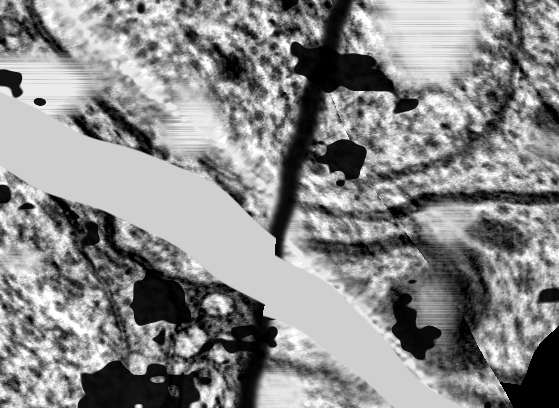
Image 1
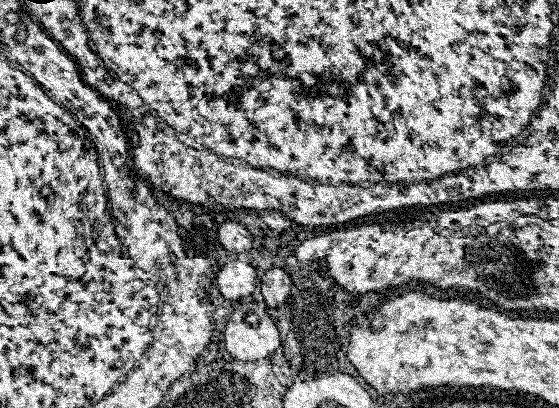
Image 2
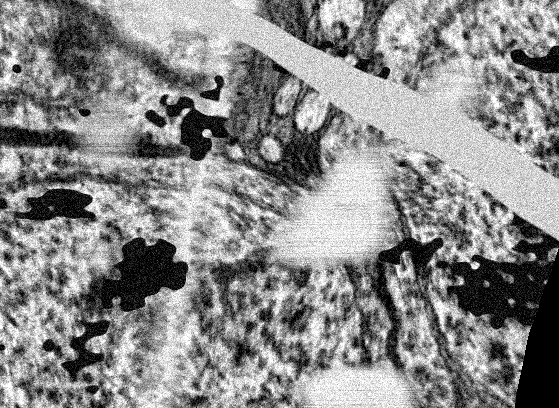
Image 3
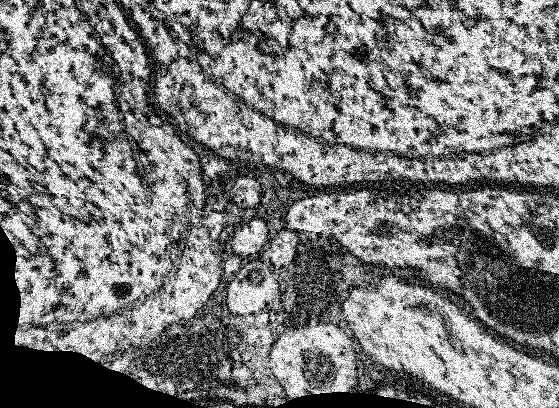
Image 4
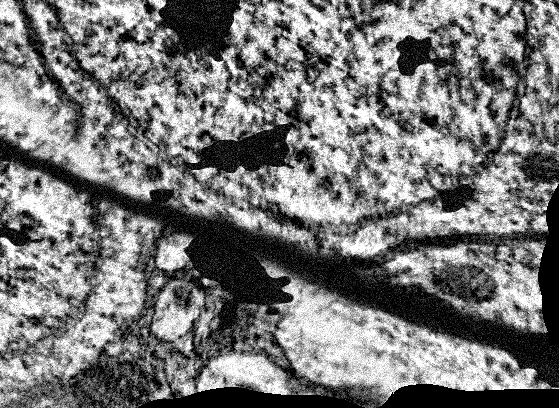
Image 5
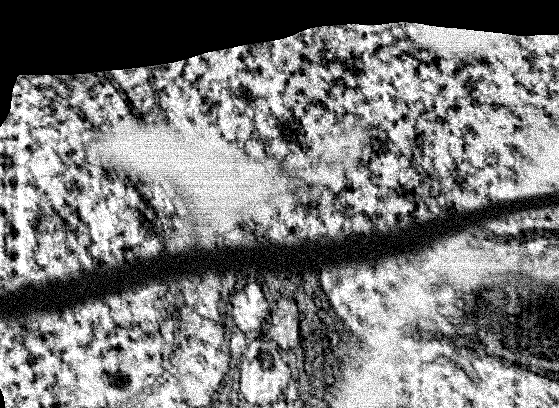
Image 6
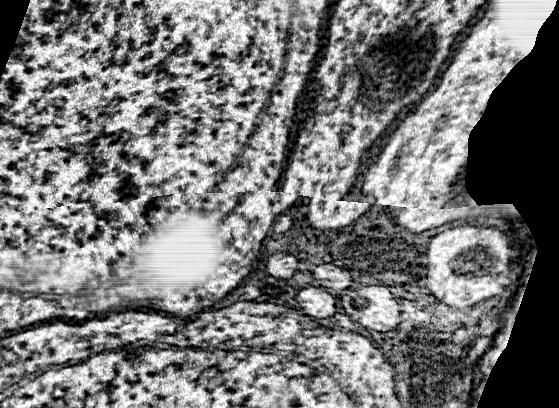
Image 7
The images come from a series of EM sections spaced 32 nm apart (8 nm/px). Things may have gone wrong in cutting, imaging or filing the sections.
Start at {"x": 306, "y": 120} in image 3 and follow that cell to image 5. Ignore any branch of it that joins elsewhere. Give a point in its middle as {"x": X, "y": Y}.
{"x": 176, "y": 250}

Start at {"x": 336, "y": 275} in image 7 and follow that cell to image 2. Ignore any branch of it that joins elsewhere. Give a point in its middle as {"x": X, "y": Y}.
{"x": 276, "y": 285}

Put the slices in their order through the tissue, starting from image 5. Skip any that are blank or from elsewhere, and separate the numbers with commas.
5, 1, 6, 4, 7, 2, 3

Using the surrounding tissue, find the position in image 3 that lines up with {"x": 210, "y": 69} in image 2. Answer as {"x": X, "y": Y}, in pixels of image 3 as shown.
{"x": 274, "y": 299}

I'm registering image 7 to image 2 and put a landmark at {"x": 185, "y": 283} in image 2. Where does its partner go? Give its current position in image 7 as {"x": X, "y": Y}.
{"x": 303, "y": 339}

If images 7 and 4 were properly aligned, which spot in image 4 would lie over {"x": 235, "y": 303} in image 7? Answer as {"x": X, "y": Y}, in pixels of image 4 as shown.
{"x": 193, "y": 152}

